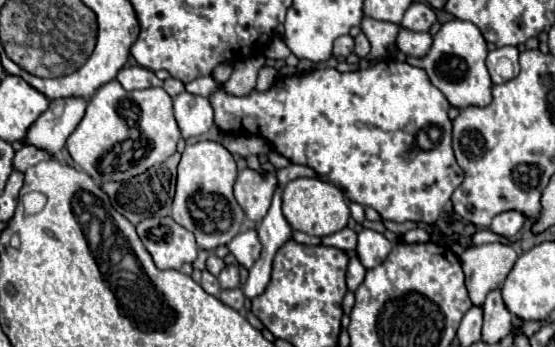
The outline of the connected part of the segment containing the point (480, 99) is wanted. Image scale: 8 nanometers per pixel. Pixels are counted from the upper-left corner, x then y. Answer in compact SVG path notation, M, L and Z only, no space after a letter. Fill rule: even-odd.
M451 20L441 26L441 30L433 36L433 46L423 60L409 58L411 64L425 68L429 80L445 94L451 106L467 108L467 106L487 106L491 102L491 78L485 66L487 58L487 42L479 28L465 20Z

